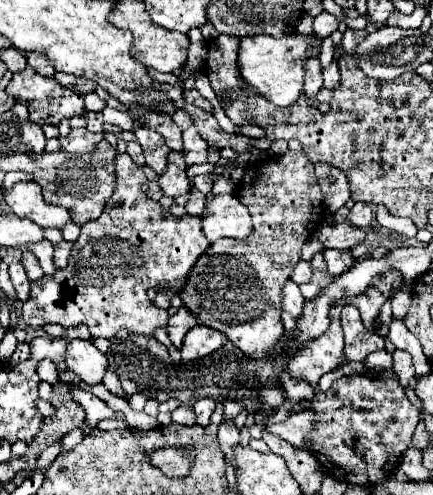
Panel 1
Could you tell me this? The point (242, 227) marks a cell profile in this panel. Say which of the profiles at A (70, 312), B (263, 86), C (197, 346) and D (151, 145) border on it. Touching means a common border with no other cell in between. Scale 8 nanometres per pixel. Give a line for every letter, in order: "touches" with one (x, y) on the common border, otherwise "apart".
A: touches (203, 231)
B: apart
C: apart
D: apart

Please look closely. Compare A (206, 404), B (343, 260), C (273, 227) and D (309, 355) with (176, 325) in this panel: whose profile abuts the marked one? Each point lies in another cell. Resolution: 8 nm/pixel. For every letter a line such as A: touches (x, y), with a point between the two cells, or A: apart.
A: apart
B: apart
C: touches (192, 313)
D: apart

